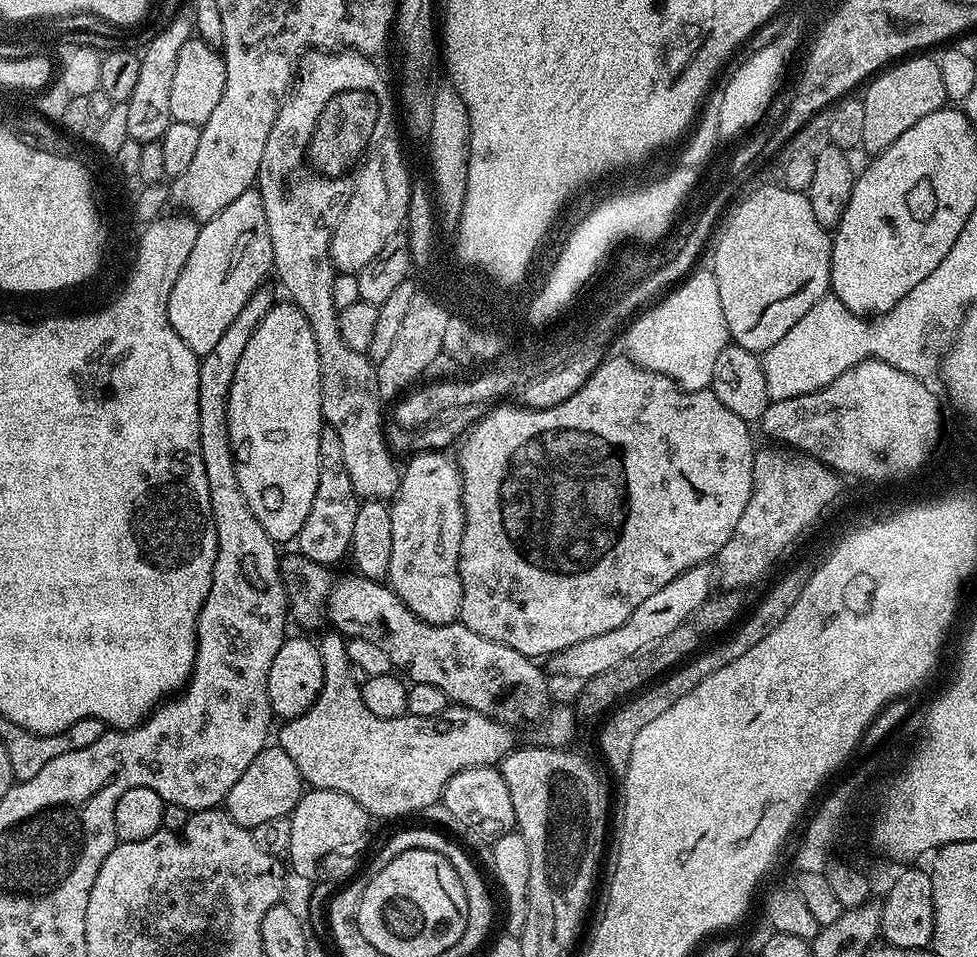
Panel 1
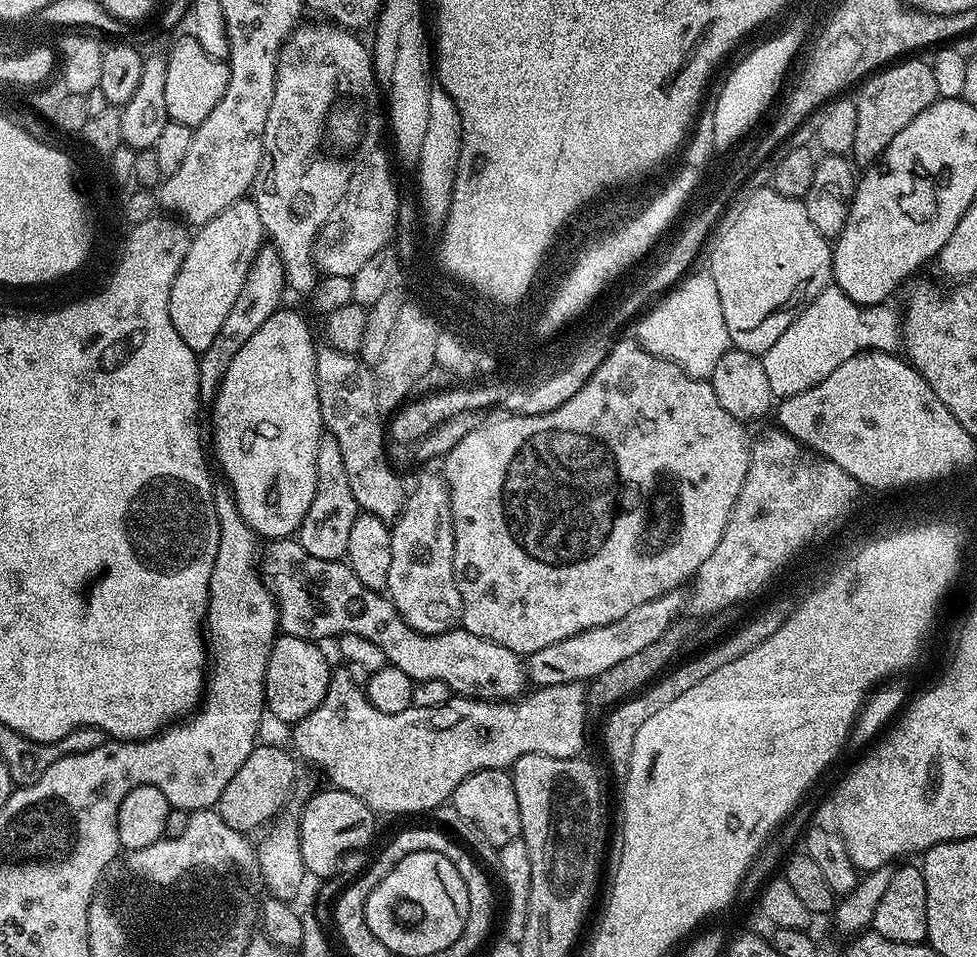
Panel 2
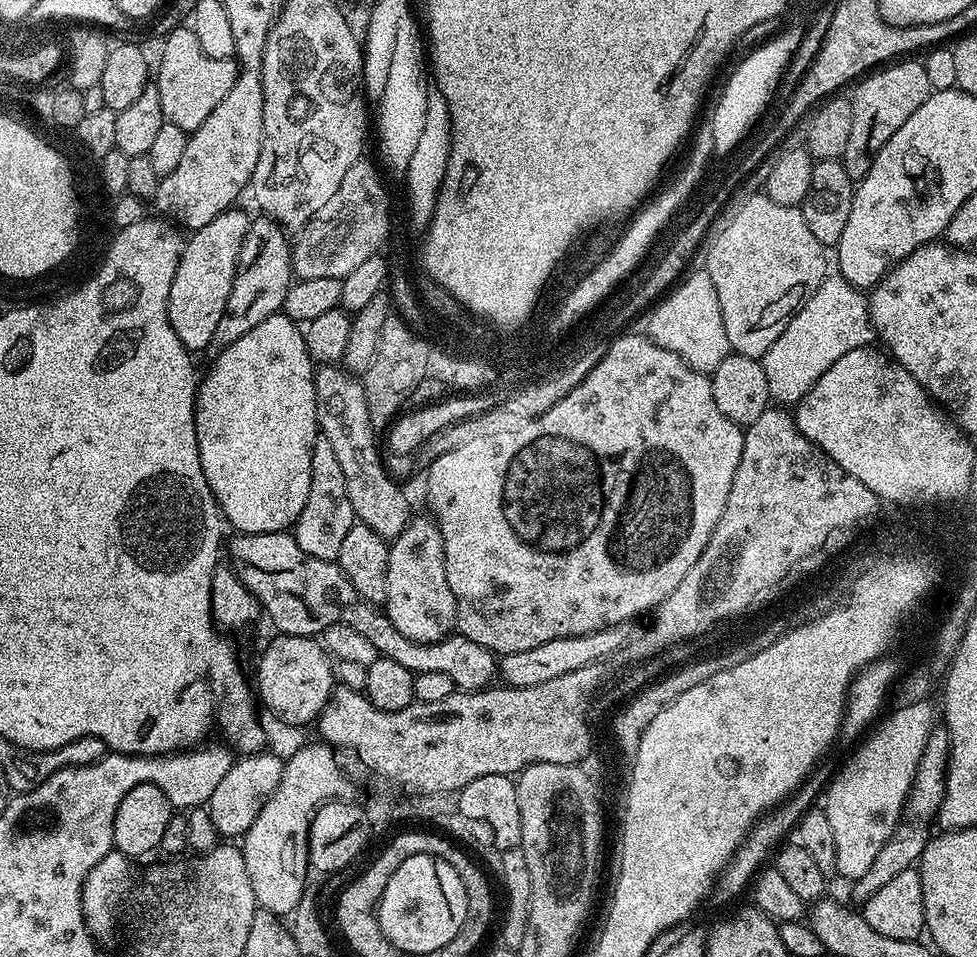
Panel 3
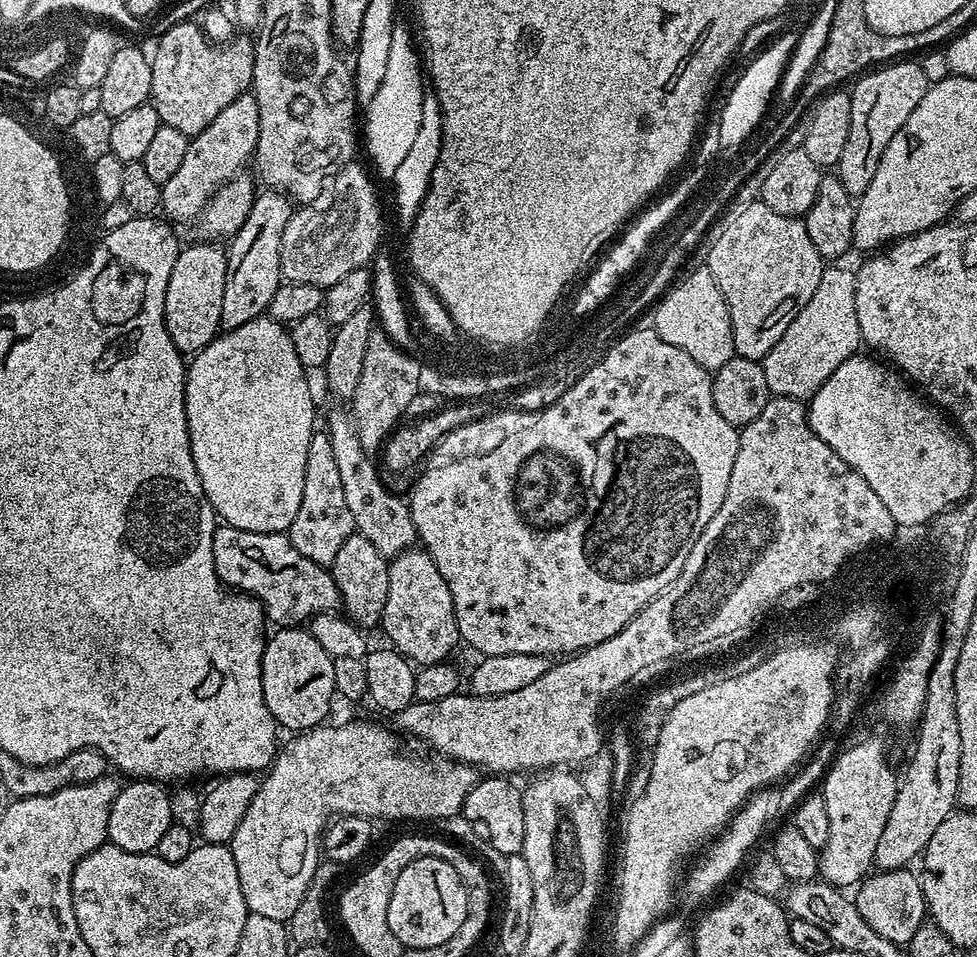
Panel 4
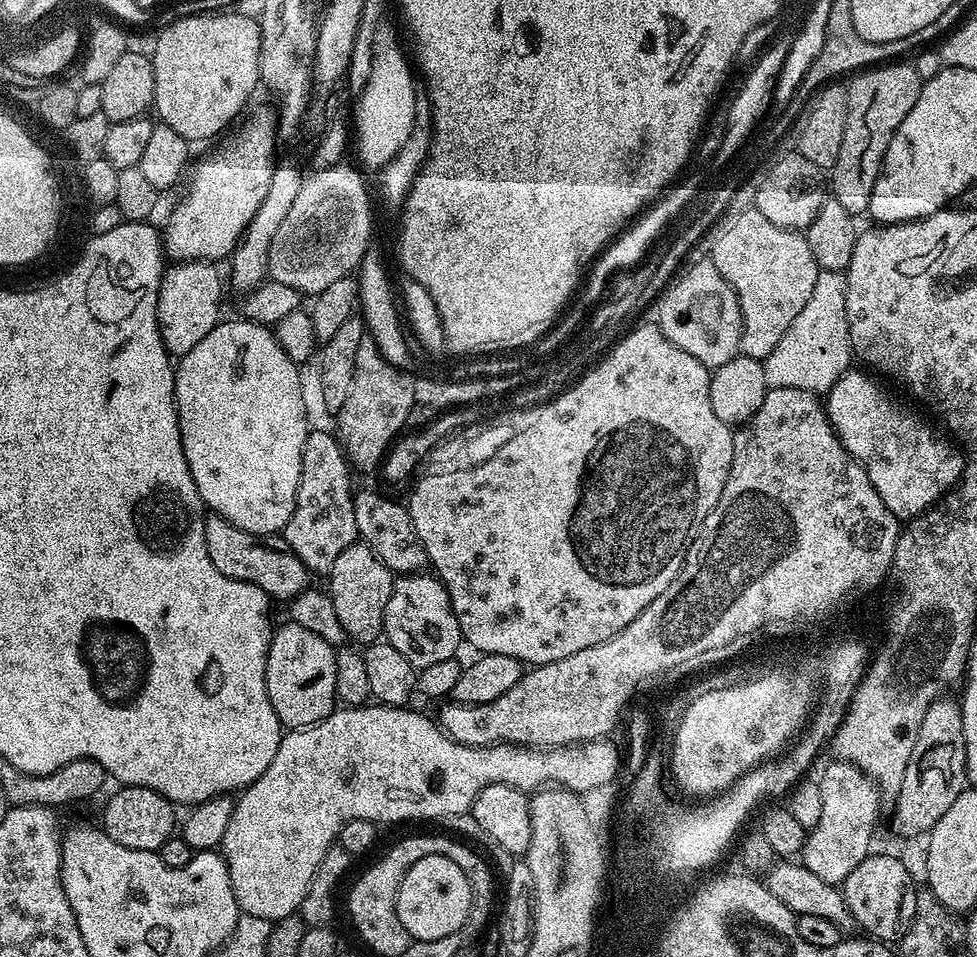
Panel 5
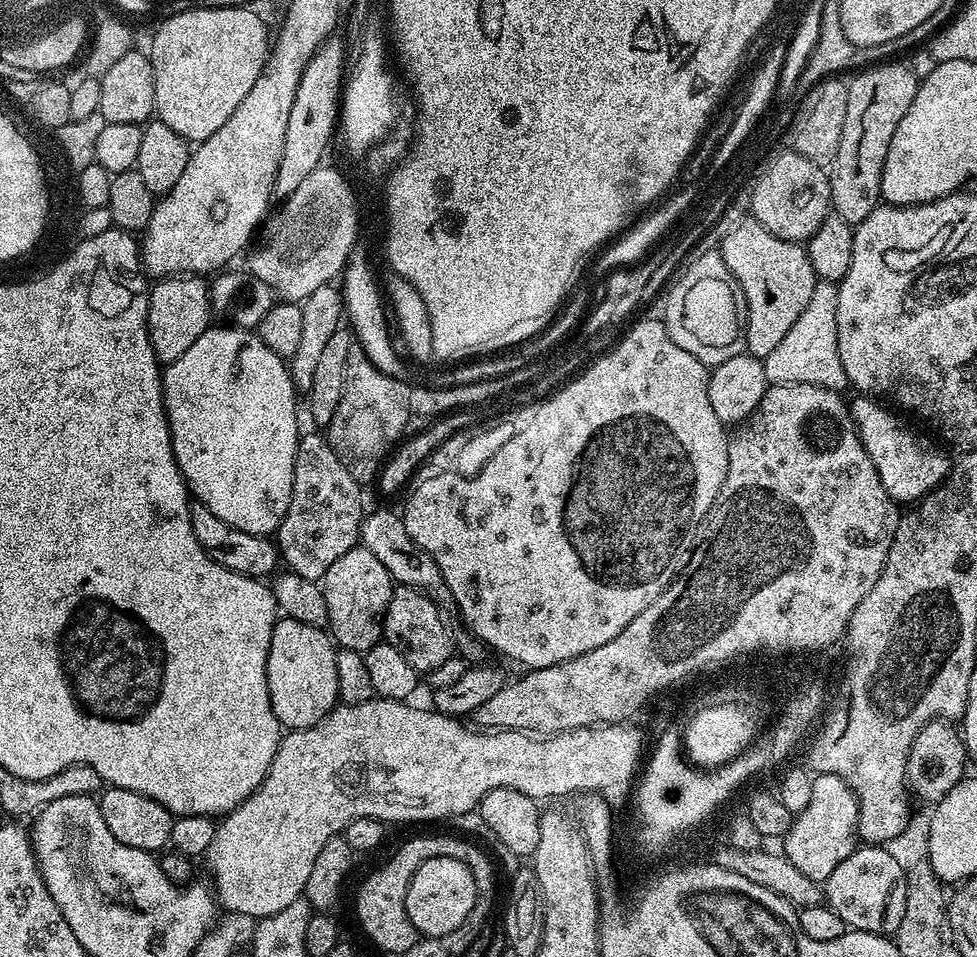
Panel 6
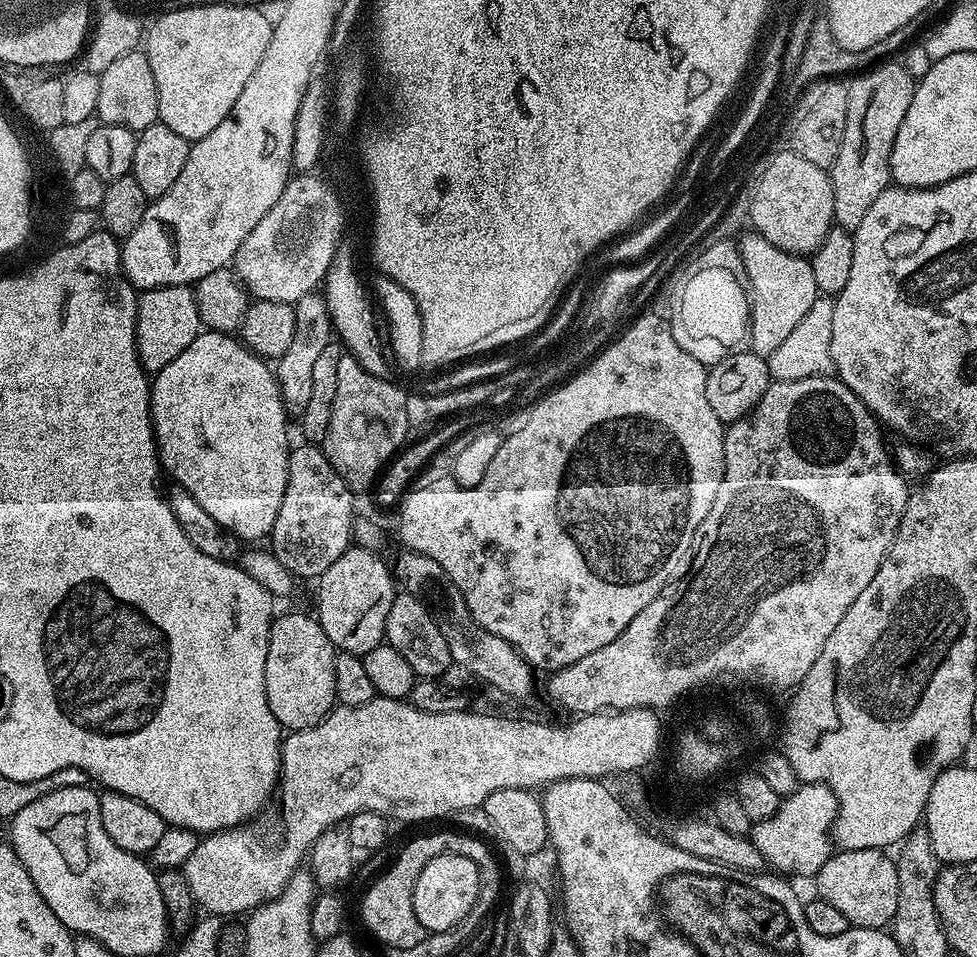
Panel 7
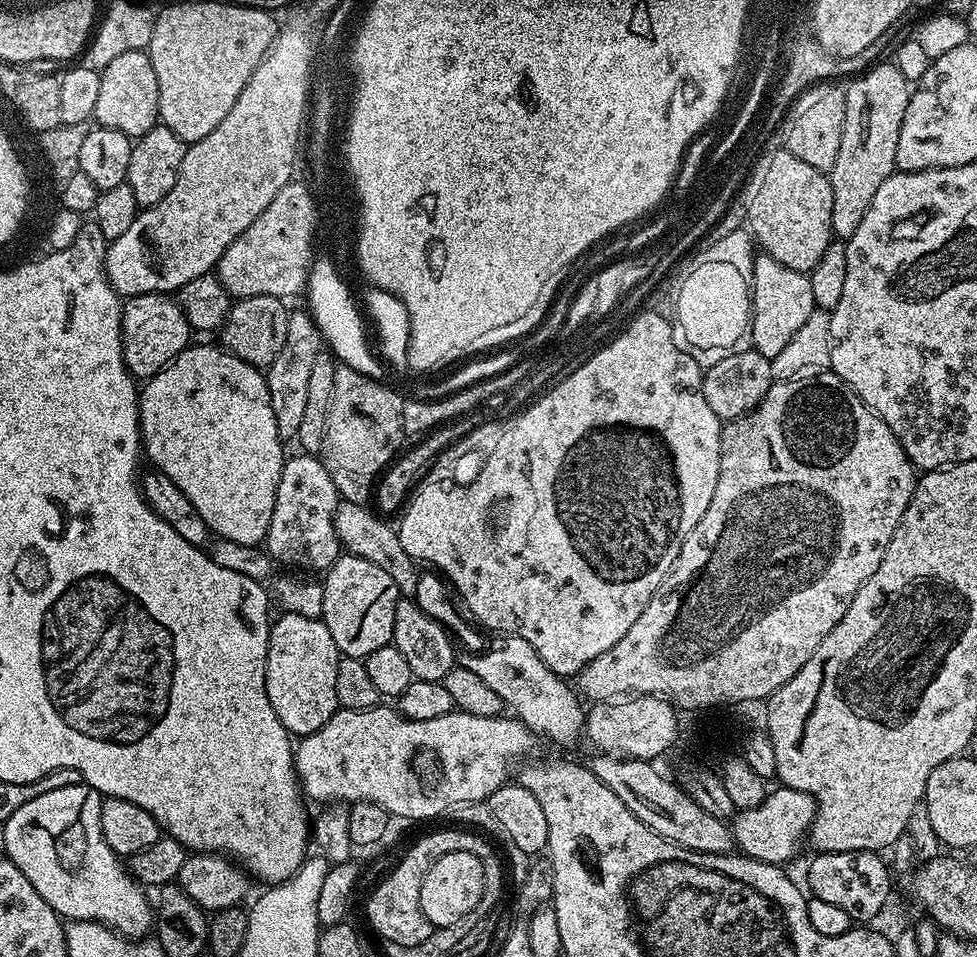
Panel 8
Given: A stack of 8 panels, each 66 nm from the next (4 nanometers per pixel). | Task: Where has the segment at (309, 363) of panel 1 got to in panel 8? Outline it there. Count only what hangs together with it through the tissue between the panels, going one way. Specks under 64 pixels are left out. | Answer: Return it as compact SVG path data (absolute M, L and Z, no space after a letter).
M196 344L184 348L182 354L178 354L178 358L174 358L172 362L164 367L156 376L151 376L147 382L139 389L140 393L140 438L142 441L143 451L152 459L151 467L166 474L170 478L170 482L174 482L178 486L178 490L182 490L182 494L186 494L186 498L190 498L190 502L194 502L194 510L198 510L198 514L202 514L202 518L206 522L209 533L215 534L221 540L229 540L230 542L238 542L239 544L259 545L261 541L267 537L268 527L270 526L270 518L274 514L274 498L278 490L278 478L282 474L282 466L286 459L286 451L282 445L282 437L278 434L278 422L274 422L274 406L270 406L270 390L265 373L259 368L255 368L250 362L246 362L242 358L238 358L233 352L225 350L223 347L215 348L212 344Z

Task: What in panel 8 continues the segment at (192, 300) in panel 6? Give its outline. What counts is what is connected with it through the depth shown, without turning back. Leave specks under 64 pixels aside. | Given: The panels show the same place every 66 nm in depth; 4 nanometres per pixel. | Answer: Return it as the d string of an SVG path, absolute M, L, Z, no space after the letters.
M147 292L129 296L123 301L122 310L122 346L124 361L128 372L140 382L147 382L164 367L178 358L184 348L189 347L194 329L188 324L186 314L171 295L163 292Z

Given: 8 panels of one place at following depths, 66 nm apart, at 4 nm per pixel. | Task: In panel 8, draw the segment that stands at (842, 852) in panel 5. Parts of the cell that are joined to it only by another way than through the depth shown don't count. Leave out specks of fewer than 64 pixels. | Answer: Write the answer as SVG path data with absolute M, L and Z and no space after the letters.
M776 786L769 791L758 806L737 811L731 817L730 829L735 847L755 860L777 866L787 865L787 860L796 856L800 843L812 831L812 820L816 817L816 800L802 790Z

